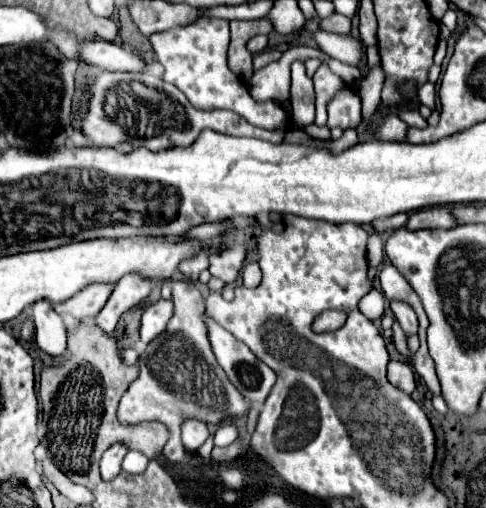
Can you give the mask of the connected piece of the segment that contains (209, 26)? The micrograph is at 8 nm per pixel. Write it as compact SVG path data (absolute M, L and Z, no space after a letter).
M200 16L186 26L174 26L166 32L156 32L150 36L150 44L164 66L164 80L180 88L192 106L200 110L226 108L244 116L250 124L268 130L288 130L290 118L282 104L278 102L258 102L250 96L246 84L228 68L228 20Z

